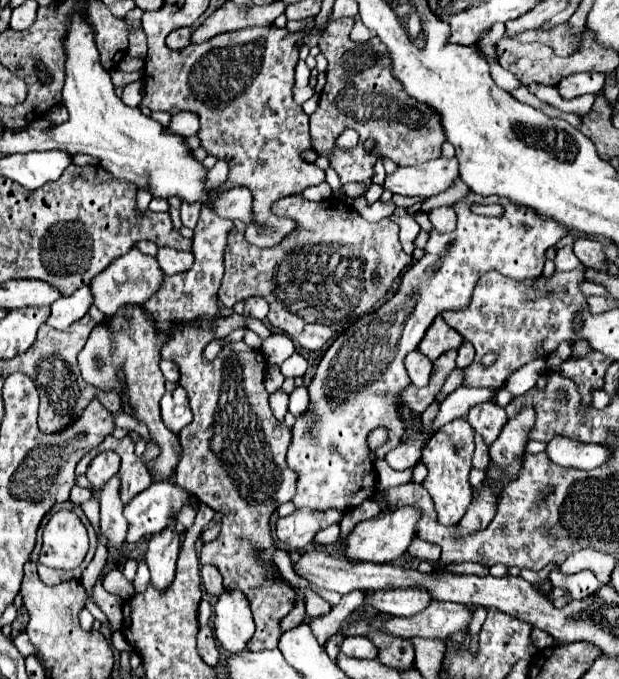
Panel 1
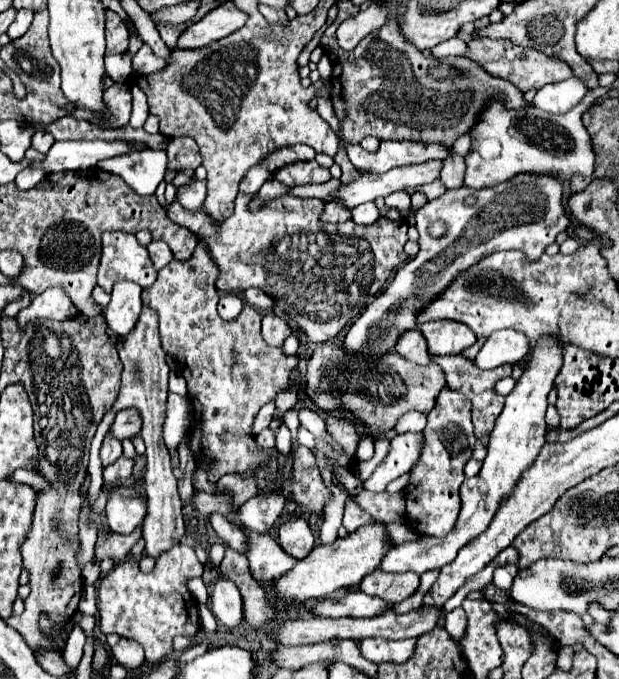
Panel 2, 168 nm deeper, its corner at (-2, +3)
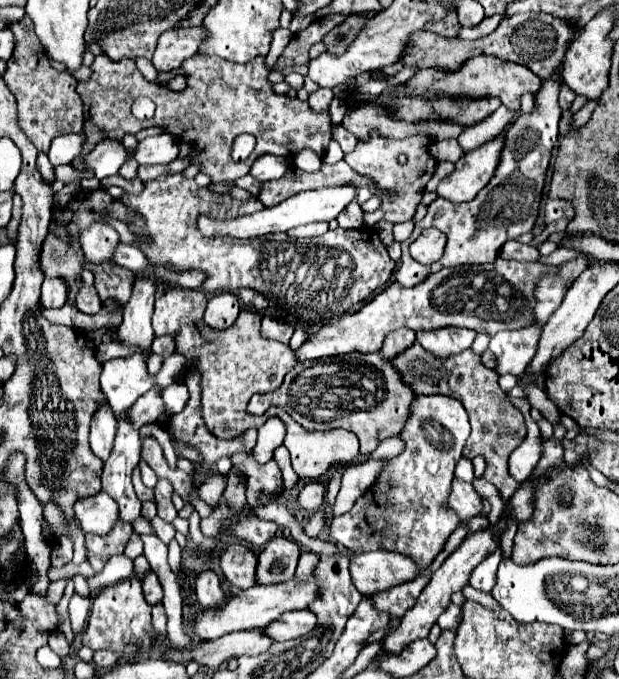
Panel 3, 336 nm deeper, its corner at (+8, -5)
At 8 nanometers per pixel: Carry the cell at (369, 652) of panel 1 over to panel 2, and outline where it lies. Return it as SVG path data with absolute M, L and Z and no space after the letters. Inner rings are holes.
M361 639L359 649L361 649L361 655L373 663L381 663L381 661L403 663L413 655L415 639L403 639L403 641Z

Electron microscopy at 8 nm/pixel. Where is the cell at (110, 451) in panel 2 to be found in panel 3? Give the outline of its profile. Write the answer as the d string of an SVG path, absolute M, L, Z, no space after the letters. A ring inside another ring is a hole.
M101 403L101 407L97 407L97 411L93 413L93 419L91 419L89 443L91 443L93 453L103 461L111 453L115 431L117 431L117 417L115 417L113 409L109 407L109 403Z

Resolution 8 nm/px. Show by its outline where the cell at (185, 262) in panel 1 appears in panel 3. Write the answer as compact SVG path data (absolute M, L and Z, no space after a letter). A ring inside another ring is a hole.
M119 243L117 251L113 253L113 263L131 269L137 275L145 273L145 269L149 265L147 259L145 259L145 255L141 255L141 251L135 245L125 245L125 243Z

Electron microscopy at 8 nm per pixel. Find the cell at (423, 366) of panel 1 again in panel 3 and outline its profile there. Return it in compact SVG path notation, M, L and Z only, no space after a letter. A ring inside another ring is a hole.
M409 329L391 331L391 333L385 337L381 355L383 355L385 359L393 359L395 355L399 355L399 353L405 351L407 347L411 347L413 341L415 341L415 331L409 331Z

